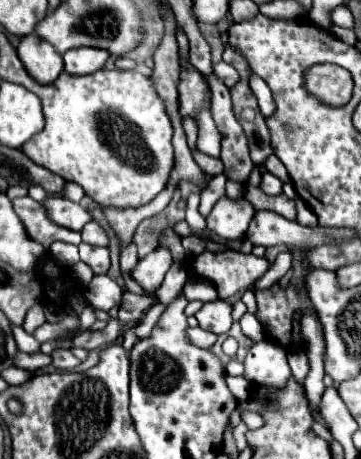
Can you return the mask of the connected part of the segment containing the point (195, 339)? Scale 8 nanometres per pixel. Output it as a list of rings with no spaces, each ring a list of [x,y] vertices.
[[[195,326],[195,328],[187,328],[187,338],[189,338],[189,342],[193,342],[193,344],[199,346],[199,348],[209,348],[209,346],[213,346],[215,340],[217,340],[215,334],[205,332],[205,330],[199,328],[199,326]]]

